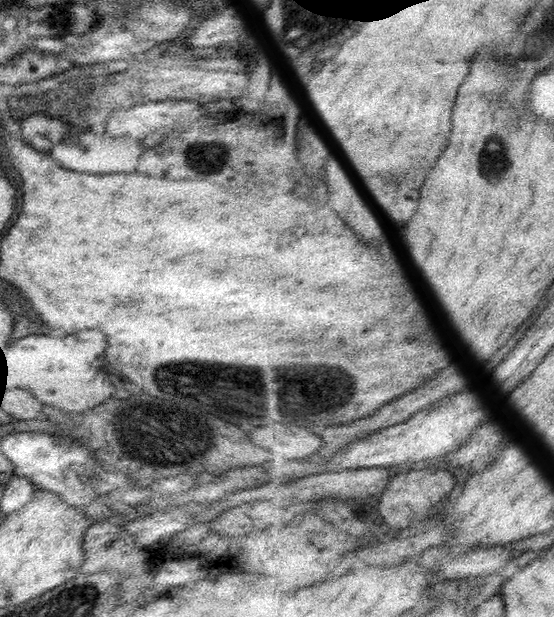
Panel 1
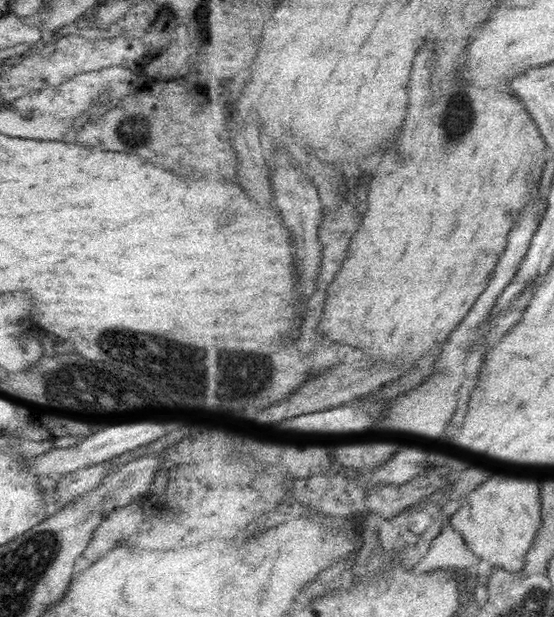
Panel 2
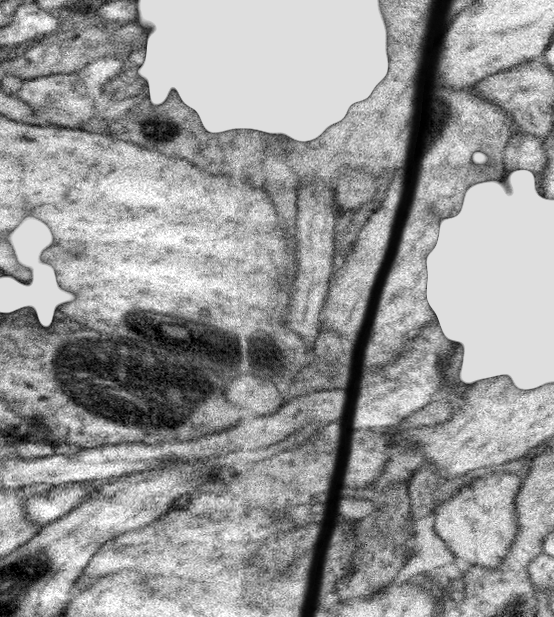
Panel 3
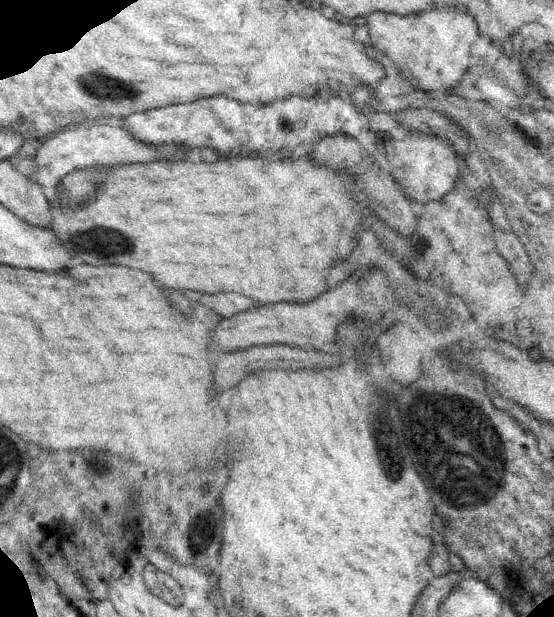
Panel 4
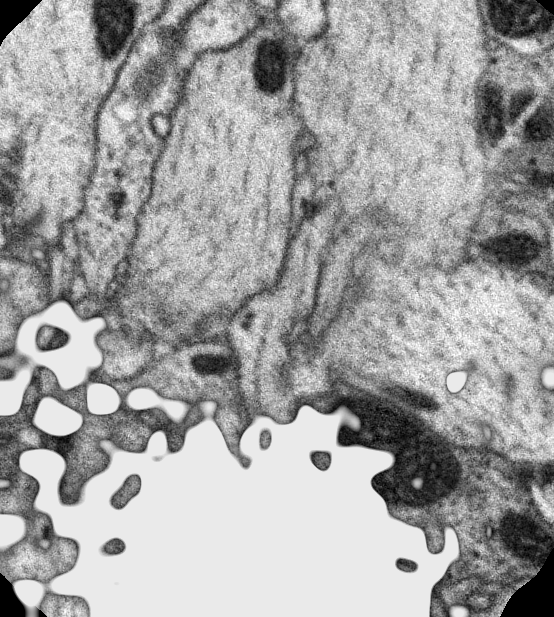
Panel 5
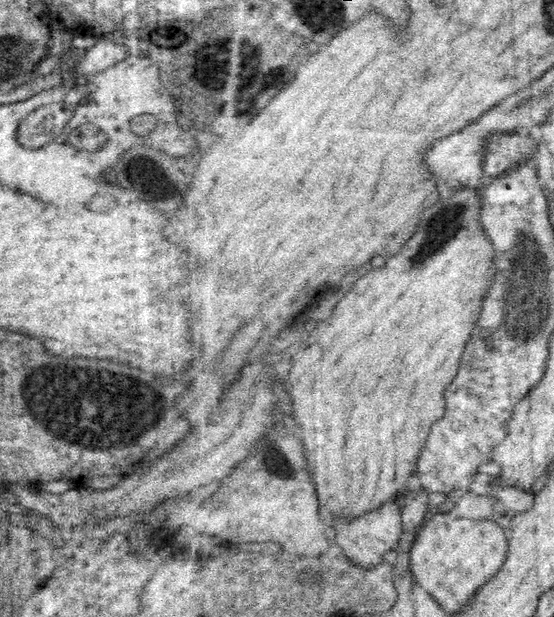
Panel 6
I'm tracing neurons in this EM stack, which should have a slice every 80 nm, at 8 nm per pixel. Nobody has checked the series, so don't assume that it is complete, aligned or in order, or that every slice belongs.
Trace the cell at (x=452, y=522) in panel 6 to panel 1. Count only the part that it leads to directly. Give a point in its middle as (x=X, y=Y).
(x=547, y=597)

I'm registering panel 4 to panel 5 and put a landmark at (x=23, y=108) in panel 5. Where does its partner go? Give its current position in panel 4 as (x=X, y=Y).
(x=231, y=14)

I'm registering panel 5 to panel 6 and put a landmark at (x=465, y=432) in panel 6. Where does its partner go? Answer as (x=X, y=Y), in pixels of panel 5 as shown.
(x=106, y=209)

